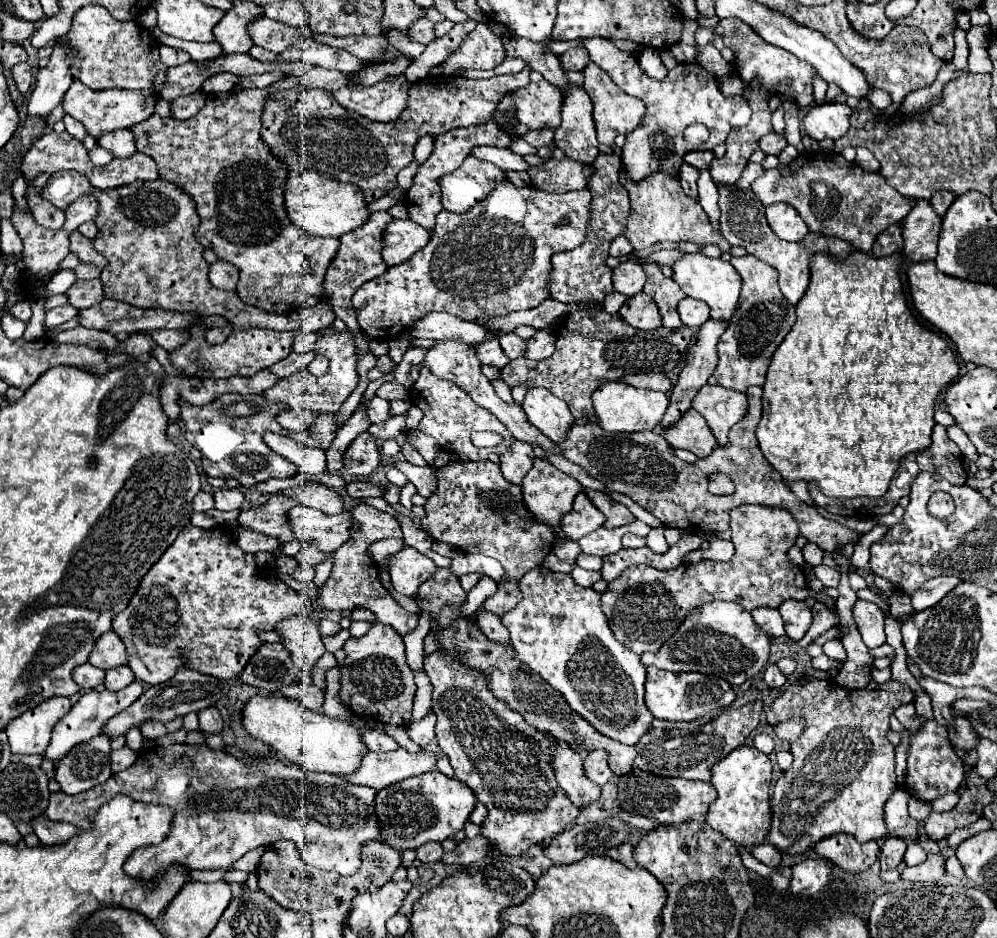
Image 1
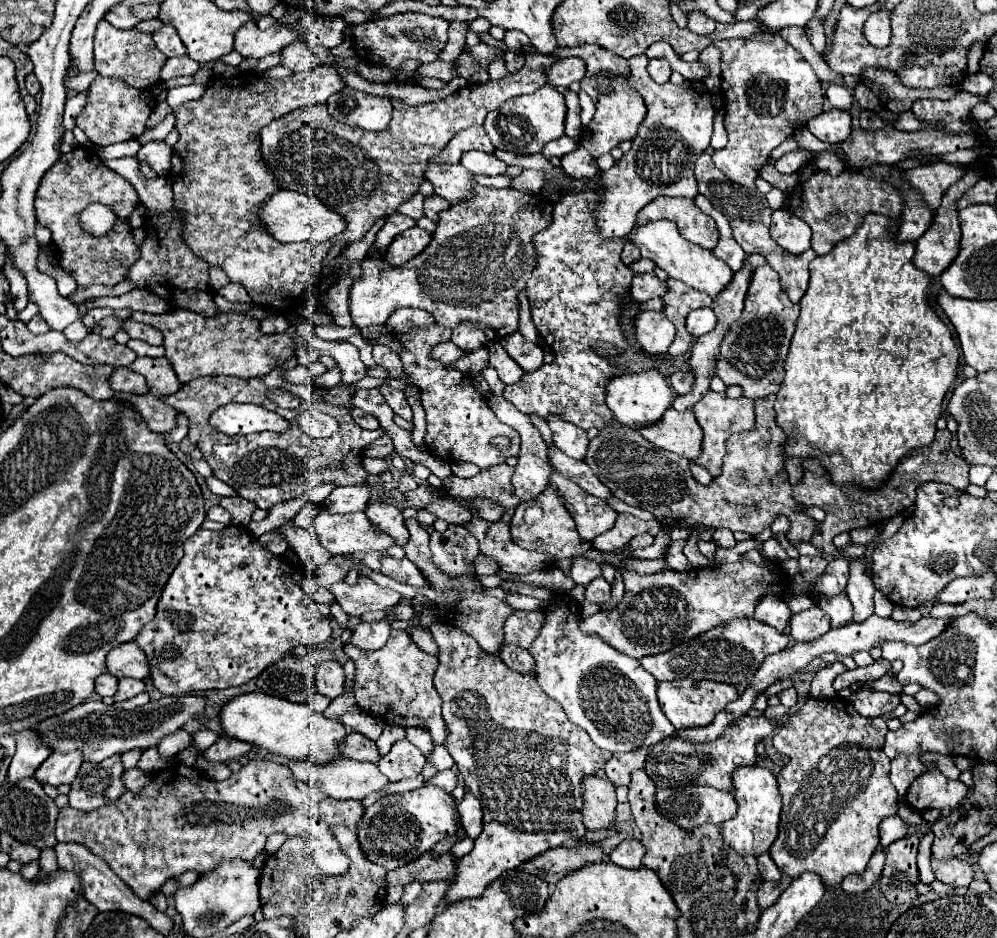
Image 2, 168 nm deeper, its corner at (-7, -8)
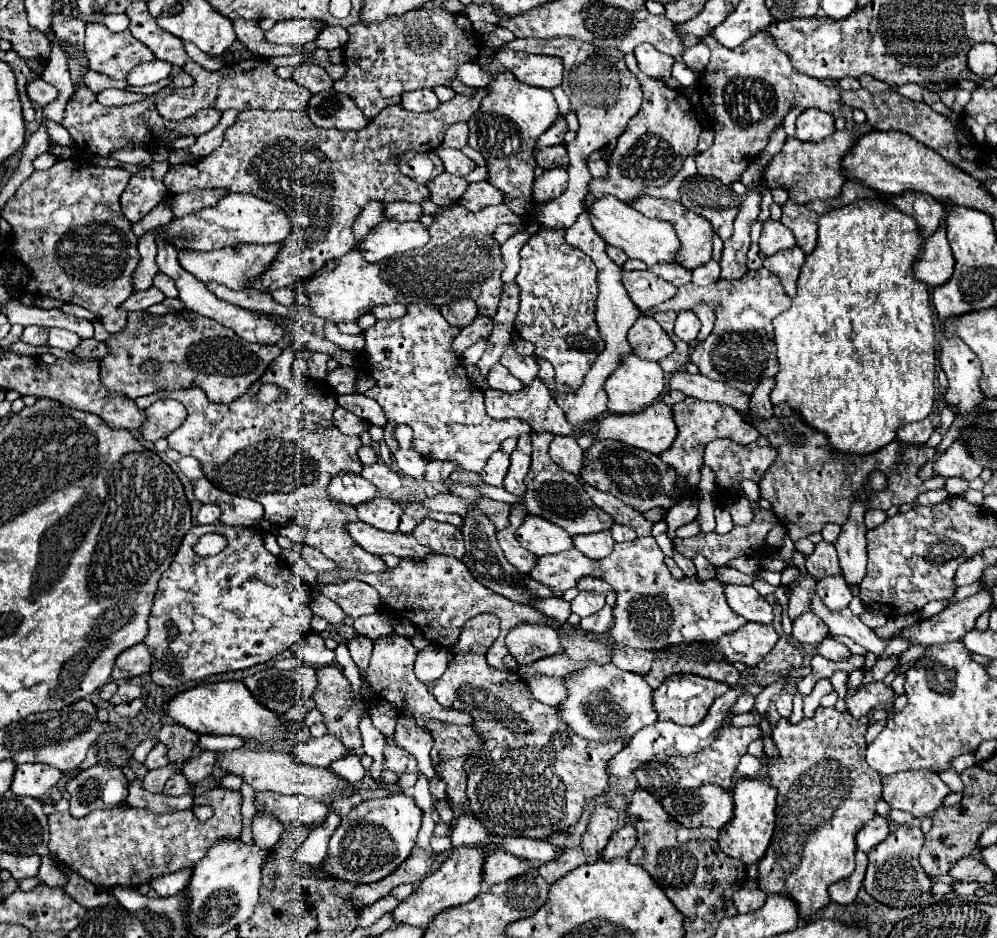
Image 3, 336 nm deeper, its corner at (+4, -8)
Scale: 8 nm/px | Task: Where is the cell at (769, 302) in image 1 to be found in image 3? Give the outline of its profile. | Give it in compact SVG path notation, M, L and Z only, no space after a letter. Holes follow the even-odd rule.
M758 268L748 270L742 280L718 280L710 286L686 284L672 300L666 300L662 306L652 308L646 314L650 316L658 310L686 312L694 310L702 302L706 302L706 306L714 312L714 330L704 342L694 346L690 362L700 368L702 376L726 382L746 394L752 394L762 378L776 376L778 372L772 320L790 308L792 298L784 292L780 280L770 270Z

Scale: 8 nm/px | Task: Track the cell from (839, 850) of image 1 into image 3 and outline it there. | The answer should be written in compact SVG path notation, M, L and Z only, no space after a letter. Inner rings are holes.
M858 850L856 852L856 868L854 868L854 872L848 878L844 878L844 880L840 880L840 882L836 882L836 884L830 886L830 898L832 898L832 902L850 904L856 898L858 890L862 888L866 866L868 866L868 858L866 858L864 852Z

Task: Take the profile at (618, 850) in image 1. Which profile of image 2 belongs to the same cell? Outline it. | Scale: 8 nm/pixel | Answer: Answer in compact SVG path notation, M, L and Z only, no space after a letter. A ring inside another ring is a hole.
M623 840L611 854L609 854L609 860L617 866L623 866L623 868L641 868L641 860L645 856L645 848L639 840Z

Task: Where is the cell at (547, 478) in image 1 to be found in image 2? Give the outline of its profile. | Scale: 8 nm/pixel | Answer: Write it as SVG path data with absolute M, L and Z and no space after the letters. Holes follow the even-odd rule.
M547 486L545 492L541 492L535 500L521 502L515 508L515 514L513 514L513 520L511 520L511 538L513 538L515 544L519 544L525 550L551 554L557 560L583 556L591 548L589 542L583 544L581 536L575 530L575 520L569 516L557 488L553 488L553 486Z

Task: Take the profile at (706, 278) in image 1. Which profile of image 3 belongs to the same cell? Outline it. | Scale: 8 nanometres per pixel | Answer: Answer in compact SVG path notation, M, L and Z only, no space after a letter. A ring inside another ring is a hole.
M616 196L594 198L590 204L590 210L588 210L588 216L590 216L592 228L598 232L598 236L602 240L606 240L606 244L624 250L628 254L628 258L638 258L638 260L646 262L648 266L652 266L656 262L676 262L674 258L676 258L680 242L678 242L676 232L670 222L646 218L644 214L636 212L632 206L618 200Z

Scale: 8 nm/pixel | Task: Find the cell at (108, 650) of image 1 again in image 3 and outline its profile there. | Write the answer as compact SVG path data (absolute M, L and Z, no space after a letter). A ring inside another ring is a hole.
M136 644L136 646L124 650L116 658L112 678L114 680L126 680L132 676L146 674L150 670L150 664L152 664L152 656L150 656L150 650L146 650L146 644Z

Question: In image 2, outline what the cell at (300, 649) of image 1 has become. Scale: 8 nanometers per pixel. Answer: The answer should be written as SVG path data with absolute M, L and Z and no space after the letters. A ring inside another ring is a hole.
M321 662L317 664L317 672L313 676L317 690L327 696L327 698L337 698L343 694L343 684L345 684L345 674L343 666L339 662Z

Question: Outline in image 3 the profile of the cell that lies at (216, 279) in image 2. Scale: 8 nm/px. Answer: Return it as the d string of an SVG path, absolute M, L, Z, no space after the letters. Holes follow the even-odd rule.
M210 286L210 292L214 292L220 300L226 300L230 304L242 306L246 310L254 310L254 312L266 312L266 314L278 314L278 316L288 316L292 314L292 306L282 306L278 302L272 300L270 294L262 294L258 290L230 290L226 286Z

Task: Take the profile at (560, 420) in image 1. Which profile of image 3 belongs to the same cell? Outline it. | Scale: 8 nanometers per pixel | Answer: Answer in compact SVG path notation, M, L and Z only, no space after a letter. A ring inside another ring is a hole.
M554 436L550 444L550 456L570 474L580 474L584 466L584 450L578 446L574 436Z

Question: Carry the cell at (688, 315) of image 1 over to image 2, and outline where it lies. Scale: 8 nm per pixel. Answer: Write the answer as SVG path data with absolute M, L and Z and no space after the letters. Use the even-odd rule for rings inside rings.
M701 308L701 310L693 310L689 316L687 316L687 330L691 336L699 338L703 334L707 334L709 330L715 328L715 312L713 308Z

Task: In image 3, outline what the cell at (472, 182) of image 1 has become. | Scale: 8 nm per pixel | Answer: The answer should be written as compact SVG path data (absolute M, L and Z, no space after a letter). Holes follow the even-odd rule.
M402 152L398 158L398 166L402 170L402 174L406 174L408 178L426 184L432 178L436 178L438 174L444 172L442 160L434 154L434 152Z

